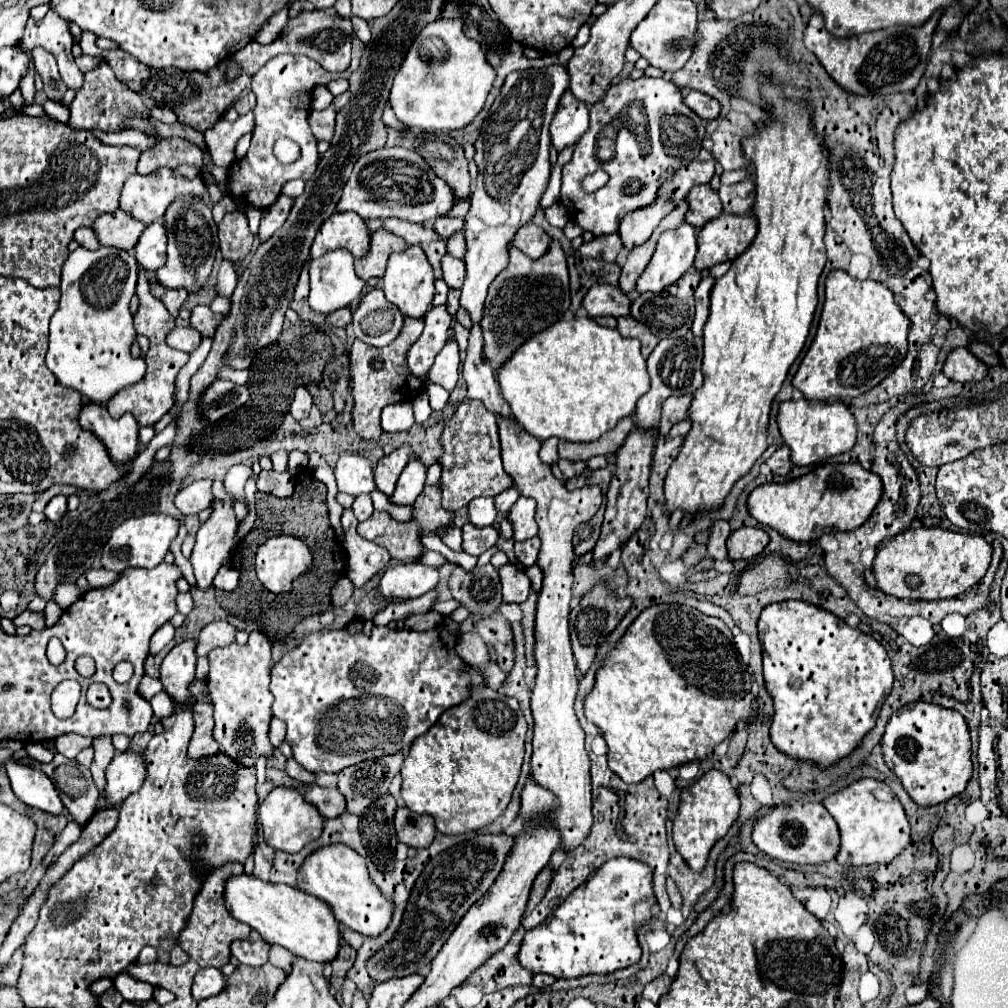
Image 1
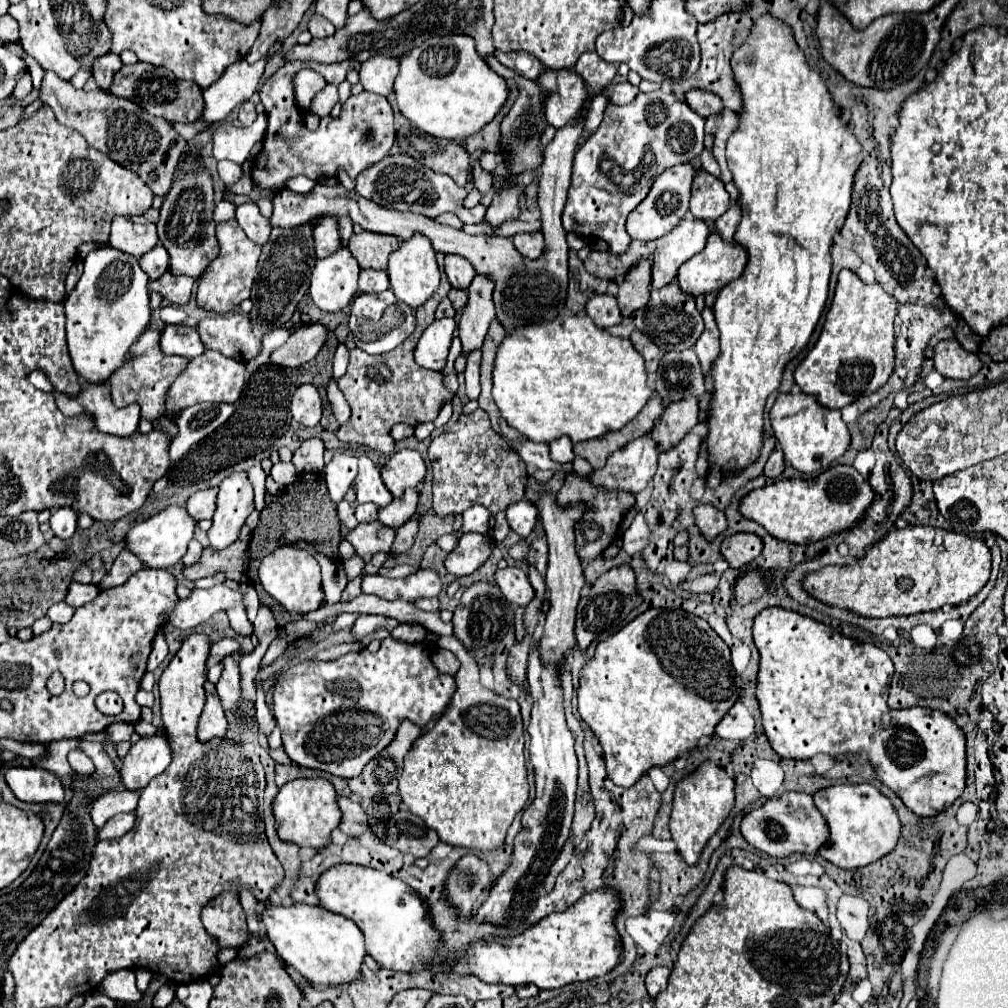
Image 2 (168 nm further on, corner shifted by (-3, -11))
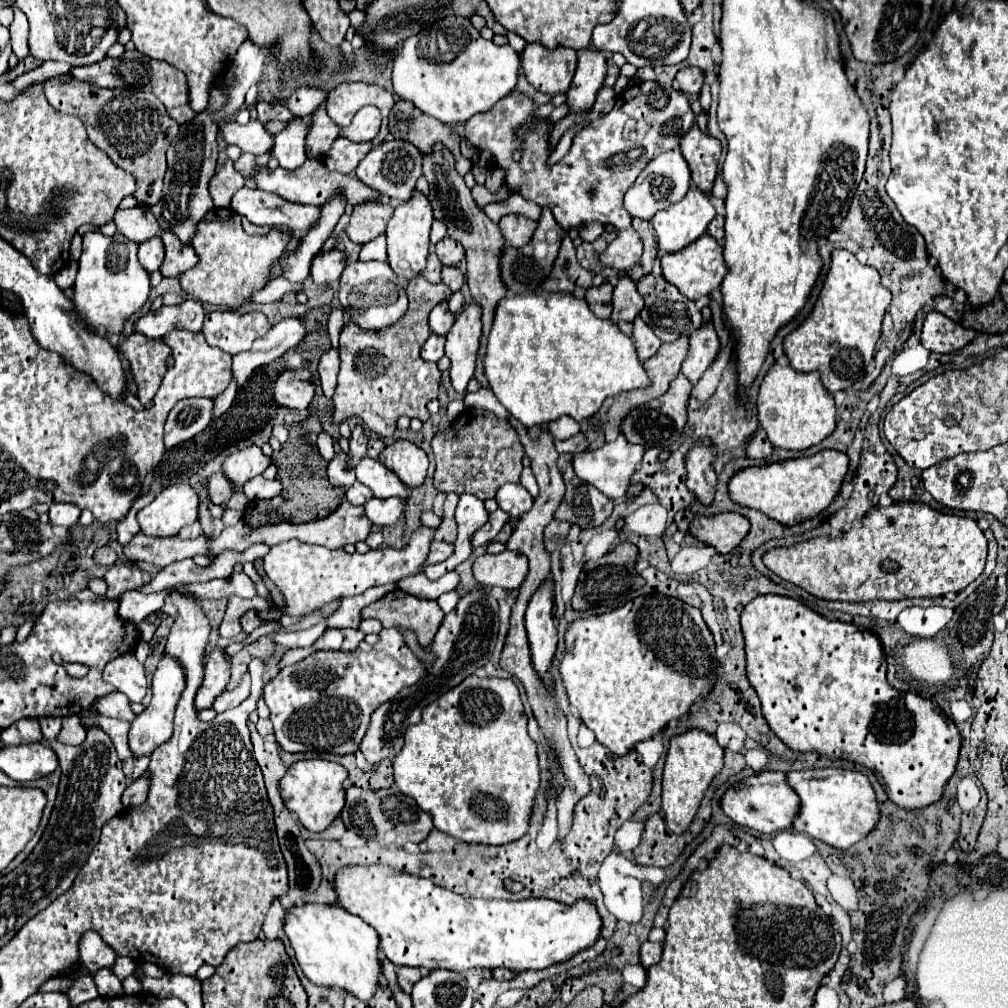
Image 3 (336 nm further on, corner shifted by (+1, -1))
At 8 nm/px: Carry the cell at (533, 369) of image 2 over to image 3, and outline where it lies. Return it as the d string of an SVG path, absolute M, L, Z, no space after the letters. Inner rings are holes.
M551 293L549 297L505 297L497 305L485 355L485 375L499 403L525 427L547 425L563 415L581 423L583 419L593 417L607 397L651 387L651 379L637 359L631 337L627 337L613 321L595 317L585 299L565 293Z

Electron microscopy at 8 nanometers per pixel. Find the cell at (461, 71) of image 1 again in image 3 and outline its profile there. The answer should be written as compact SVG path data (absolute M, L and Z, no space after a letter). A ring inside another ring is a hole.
M445 17L435 25L423 29L415 37L407 37L393 55L393 91L411 101L421 113L435 117L445 125L465 123L477 113L489 111L499 99L509 95L517 85L519 55L509 45L495 45L479 35L479 31L465 17Z

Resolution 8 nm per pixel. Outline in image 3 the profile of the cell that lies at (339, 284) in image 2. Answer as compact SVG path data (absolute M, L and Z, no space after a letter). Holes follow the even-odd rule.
M341 249L319 251L311 263L311 277L315 285L331 285L339 281L343 269L347 265L347 253Z

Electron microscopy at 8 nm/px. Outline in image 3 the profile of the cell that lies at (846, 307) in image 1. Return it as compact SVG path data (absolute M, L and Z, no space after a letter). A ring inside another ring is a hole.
M833 251L831 269L811 315L783 343L791 367L801 373L819 371L821 383L829 393L853 387L873 361L889 303L891 291L881 285L877 269L861 265L849 251Z

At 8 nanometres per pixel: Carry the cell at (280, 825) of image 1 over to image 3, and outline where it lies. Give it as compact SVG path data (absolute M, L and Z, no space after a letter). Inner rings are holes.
M323 759L297 761L287 769L285 777L279 781L281 799L285 807L297 815L297 819L305 829L315 833L325 831L345 807L345 791L343 791L345 779L347 779L347 771L337 763L323 761Z

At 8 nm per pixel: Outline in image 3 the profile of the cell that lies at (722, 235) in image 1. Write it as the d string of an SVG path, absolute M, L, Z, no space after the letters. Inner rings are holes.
M709 233L699 237L699 241L691 245L691 249L683 249L683 253L661 257L661 269L665 279L691 301L697 301L699 297L707 297L713 289L719 289L721 281L727 275L727 263L723 261L723 247Z

